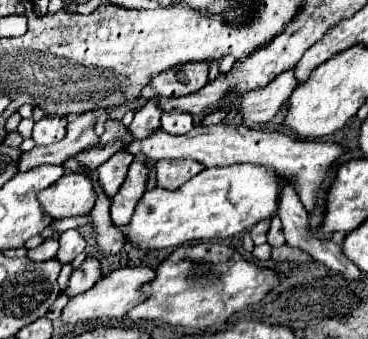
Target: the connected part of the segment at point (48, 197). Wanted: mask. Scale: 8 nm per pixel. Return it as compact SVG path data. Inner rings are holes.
M64 174L58 182L40 192L40 204L54 218L90 214L96 202L92 178L86 174Z

